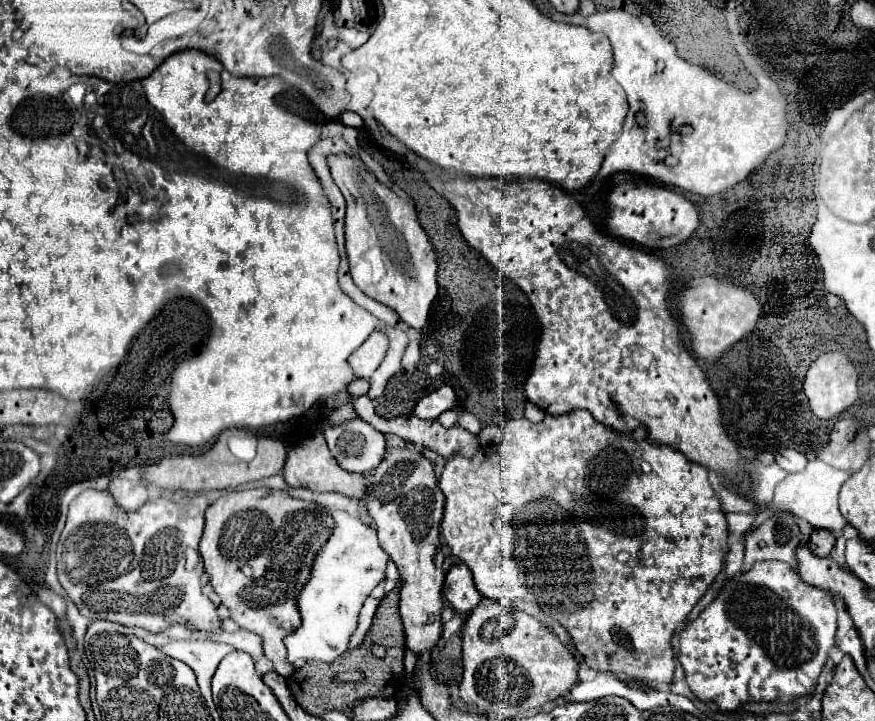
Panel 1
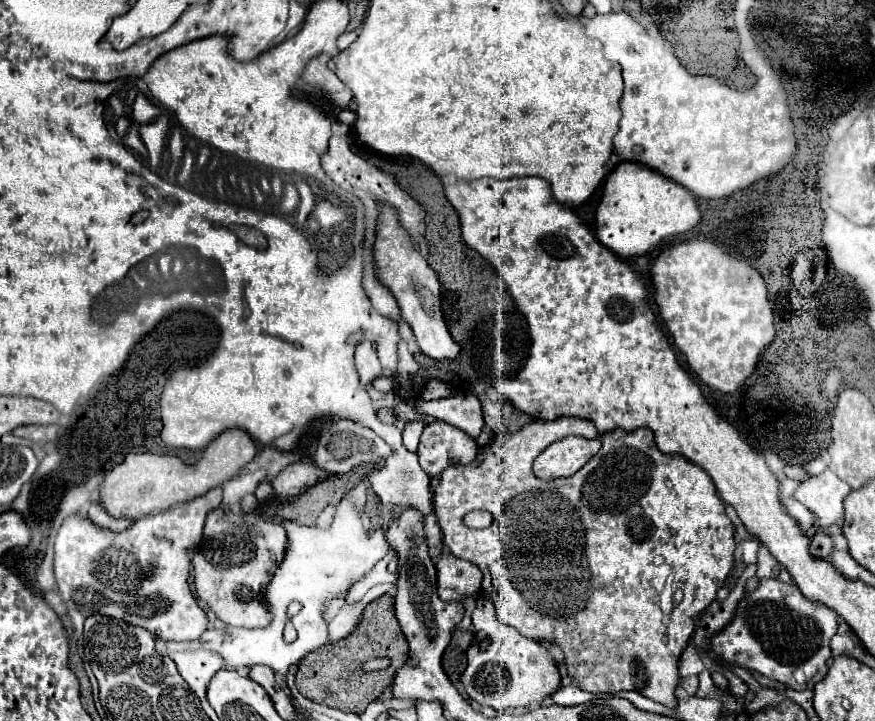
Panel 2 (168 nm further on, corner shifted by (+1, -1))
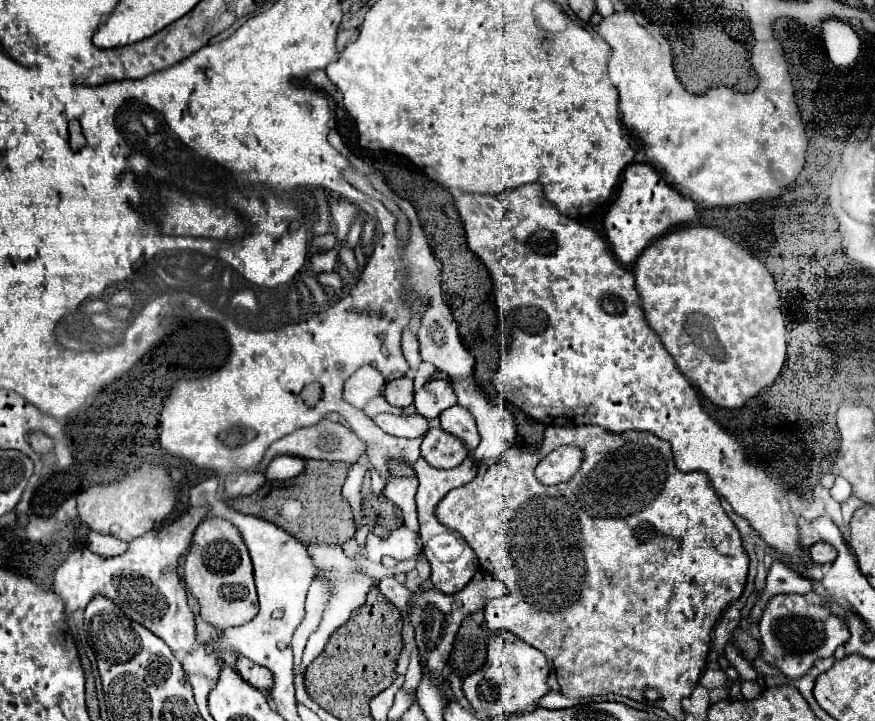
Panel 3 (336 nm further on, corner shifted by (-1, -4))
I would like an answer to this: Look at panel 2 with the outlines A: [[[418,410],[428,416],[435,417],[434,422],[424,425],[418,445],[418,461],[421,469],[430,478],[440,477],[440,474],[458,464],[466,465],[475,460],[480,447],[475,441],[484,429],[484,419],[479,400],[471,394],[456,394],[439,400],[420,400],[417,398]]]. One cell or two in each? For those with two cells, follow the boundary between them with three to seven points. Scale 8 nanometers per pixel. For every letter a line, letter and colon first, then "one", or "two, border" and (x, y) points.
A: two, border (436, 419), (455, 425), (474, 439)

